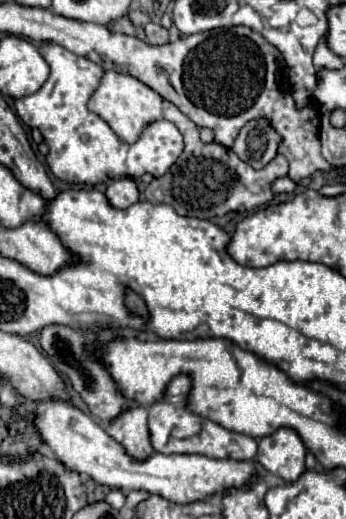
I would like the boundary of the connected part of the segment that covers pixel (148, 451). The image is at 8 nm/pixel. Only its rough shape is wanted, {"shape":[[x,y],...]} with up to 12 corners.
{"shape":[[143,407],[127,409],[107,433],[135,461],[155,453]]}

